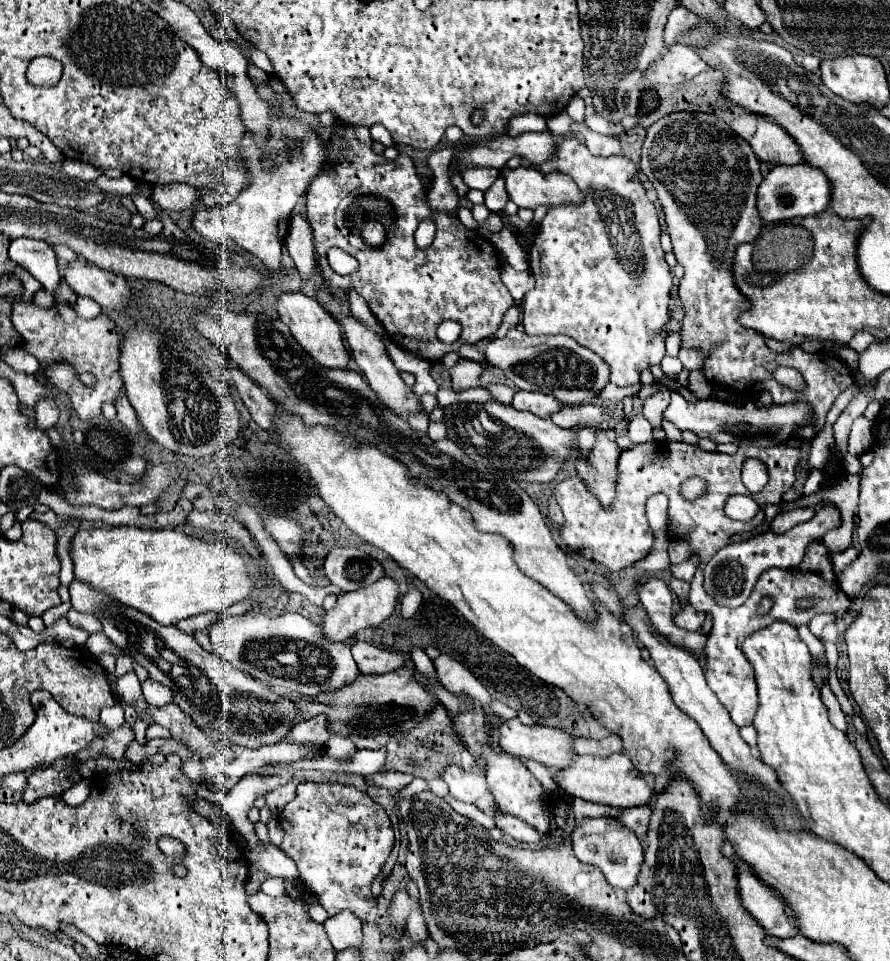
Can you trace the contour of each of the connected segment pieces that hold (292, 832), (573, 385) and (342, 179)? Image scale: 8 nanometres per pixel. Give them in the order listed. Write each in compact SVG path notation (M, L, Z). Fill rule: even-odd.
M305 782L297 786L297 796L293 802L289 802L281 816L279 824L285 832L281 850L297 864L299 880L309 886L309 890L319 898L319 904L327 910L329 916L335 916L343 910L351 910L357 918L365 918L377 904L371 882L381 872L387 856L393 850L395 838L393 838L393 826L387 812L373 802L367 794L359 792L353 786L341 786L341 784L315 784Z
M513 326L503 338L487 344L485 356L493 366L501 368L517 388L551 394L563 406L591 404L609 382L609 368L605 360L569 336L527 336L523 330Z
M333 126L331 130L327 157L329 164L334 164L333 169L319 172L319 178L307 188L307 220L317 234L319 266L327 286L333 290L353 288L365 298L395 344L423 360L437 362L443 354L457 352L463 344L477 344L493 336L513 298L499 278L501 264L495 248L485 238L481 240L479 234L475 240L475 232L465 228L455 216L433 212L427 206L411 156L399 154L395 160L387 160L372 150L373 142L365 126ZM383 162L387 162L387 174ZM367 220L383 224L385 242L381 246L369 246L359 236L361 224ZM421 220L433 220L437 226L429 248L417 248L413 240ZM475 242L483 242L483 252ZM331 246L345 250L359 262L359 268L347 276L349 284L345 286L343 276L327 262L327 250ZM443 320L461 324L463 330L457 342L443 344L437 340L435 330Z

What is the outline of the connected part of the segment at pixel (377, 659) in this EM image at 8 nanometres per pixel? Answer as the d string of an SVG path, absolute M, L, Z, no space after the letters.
M361 640L351 644L351 654L353 654L353 660L359 664L361 674L391 672L395 668L401 668L405 658L409 658L409 654L387 652L387 650L381 650L377 646L373 646L373 644L361 642Z

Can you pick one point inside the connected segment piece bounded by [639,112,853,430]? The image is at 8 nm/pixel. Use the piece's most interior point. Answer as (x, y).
(706, 176)

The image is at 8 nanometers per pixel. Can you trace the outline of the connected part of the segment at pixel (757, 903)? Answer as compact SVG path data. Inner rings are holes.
M737 860L737 892L743 908L759 922L761 928L765 928L765 932L769 932L769 936L781 938L797 932L797 926L783 912L783 900L741 860Z

